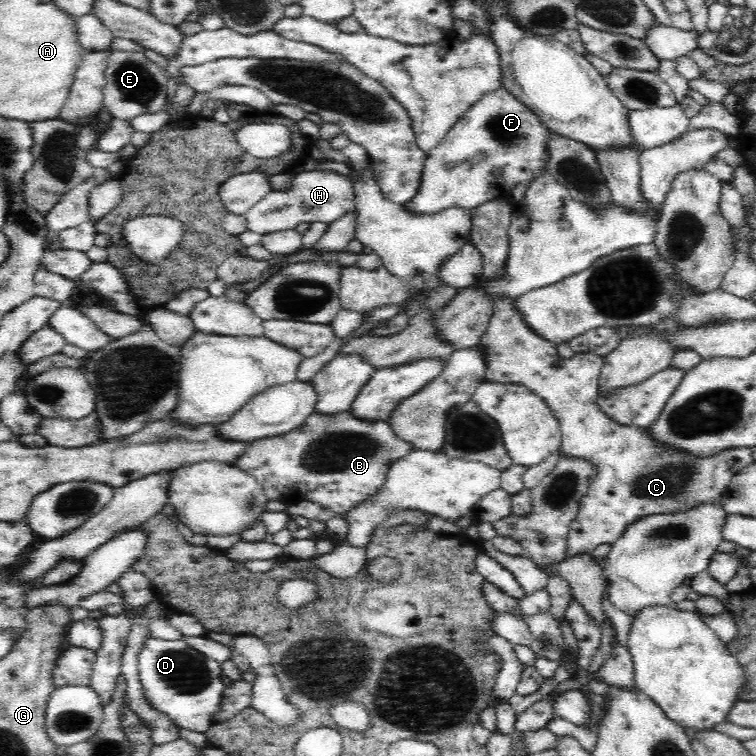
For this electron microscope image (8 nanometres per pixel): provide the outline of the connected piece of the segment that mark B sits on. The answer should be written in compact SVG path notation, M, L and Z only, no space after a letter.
M317 411L309 416L304 424L282 436L255 440L245 446L232 464L244 471L252 473L265 486L271 500L282 500L288 505L311 501L325 508L336 510L340 516L346 514L356 504L364 502L372 496L382 482L390 463L412 448L398 440L390 430L387 422L373 424L356 420L349 412L334 416L324 416Z

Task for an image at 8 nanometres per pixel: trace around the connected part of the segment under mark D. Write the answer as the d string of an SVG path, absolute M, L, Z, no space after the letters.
M146 638L138 655L138 676L141 684L141 697L154 712L159 712L173 721L178 727L204 733L211 725L211 716L217 711L224 682L220 679L221 668L218 662L192 650L181 638L172 641Z

